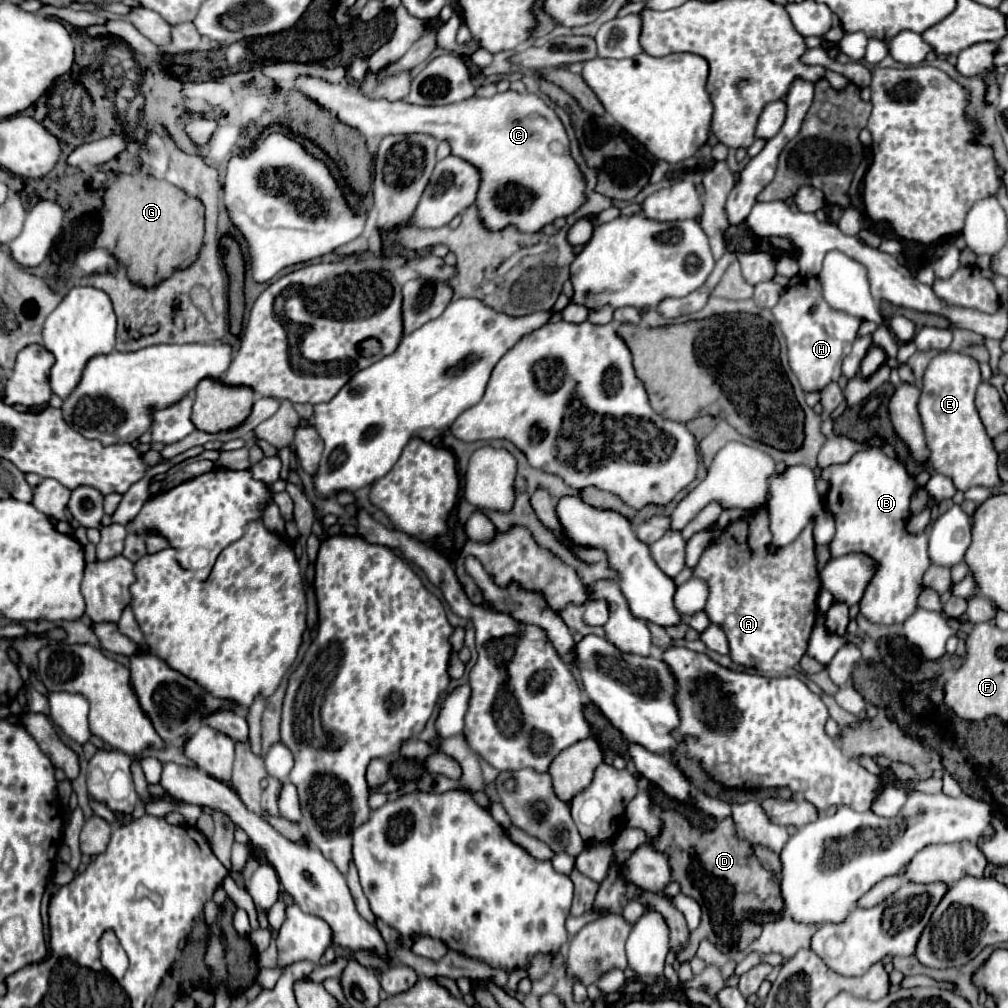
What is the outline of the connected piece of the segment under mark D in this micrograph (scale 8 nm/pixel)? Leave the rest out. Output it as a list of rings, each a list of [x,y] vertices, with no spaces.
[[[663,811],[659,817],[663,821],[663,833],[655,841],[655,849],[663,853],[667,851],[673,881],[677,881],[681,885],[681,893],[693,897],[703,911],[701,925],[691,931],[689,947],[679,953],[679,961],[691,961],[697,943],[705,937],[723,953],[733,949],[745,951],[749,943],[761,935],[763,929],[747,915],[779,913],[783,909],[777,877],[763,869],[759,859],[753,855],[751,843],[737,834],[732,817],[717,823],[711,831],[695,829],[689,819],[677,811]]]

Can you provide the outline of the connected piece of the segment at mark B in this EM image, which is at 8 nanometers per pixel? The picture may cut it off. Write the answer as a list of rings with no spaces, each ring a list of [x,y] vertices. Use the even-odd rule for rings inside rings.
[[[881,443],[859,451],[849,463],[829,465],[821,469],[821,479],[827,481],[827,509],[835,517],[837,533],[829,543],[831,559],[847,553],[863,553],[877,565],[873,579],[869,581],[861,597],[861,615],[877,625],[905,623],[915,611],[923,591],[923,575],[931,561],[927,555],[927,533],[909,533],[907,521],[911,517],[911,497],[916,482],[907,475],[905,467],[881,451]]]

